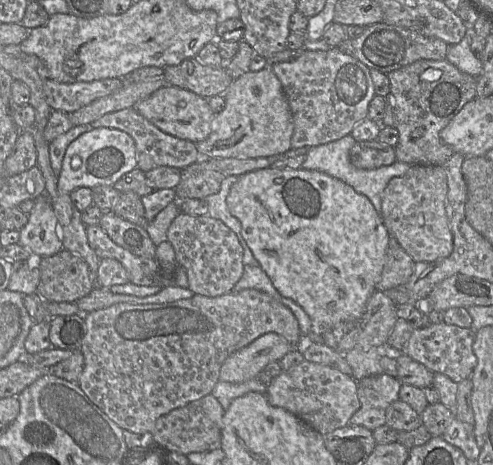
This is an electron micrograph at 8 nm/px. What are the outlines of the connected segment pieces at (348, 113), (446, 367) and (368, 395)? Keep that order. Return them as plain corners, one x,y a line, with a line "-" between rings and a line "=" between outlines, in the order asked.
338,48
304,50
293,61
268,66
280,80
293,115
291,148
310,148
339,140
367,118
369,103
376,95
370,69
=
444,322
430,323
427,327
414,329
401,352
421,363
433,373
444,374
452,381
460,383
471,377
477,365
477,357
473,351
474,340
475,332
470,328
461,328
=
379,374
365,377
357,381
357,396
360,402
359,409
351,416
350,424
364,426
374,431
376,428
386,424
386,410
389,405
399,400
399,390
401,382
387,374

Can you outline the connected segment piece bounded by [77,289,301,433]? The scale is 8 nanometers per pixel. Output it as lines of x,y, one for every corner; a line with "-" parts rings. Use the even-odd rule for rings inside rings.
255,289
217,297
194,295
162,304
118,303
88,312
84,321
87,330
80,347
84,368
77,383
112,421
134,433
152,433
161,416
211,394
220,381
220,369
226,358
258,337
276,333
292,345
301,342
299,324
291,310

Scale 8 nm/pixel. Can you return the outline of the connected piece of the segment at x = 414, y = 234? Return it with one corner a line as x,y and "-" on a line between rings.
411,165
403,176
392,178
382,193
383,223
415,262
443,259
453,251
453,234
445,210
447,192
447,176
442,166

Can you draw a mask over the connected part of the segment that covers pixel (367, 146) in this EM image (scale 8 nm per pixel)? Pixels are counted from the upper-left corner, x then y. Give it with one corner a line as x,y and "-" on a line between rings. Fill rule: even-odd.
379,140
357,141
350,151
350,162
358,169
377,169
396,161
394,147

